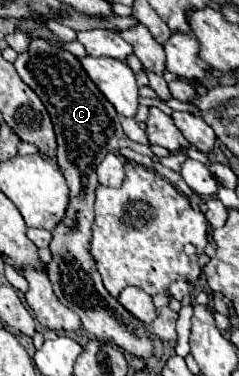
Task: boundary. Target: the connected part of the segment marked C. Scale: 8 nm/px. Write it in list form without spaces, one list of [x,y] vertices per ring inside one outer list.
[[[30,36],[30,46],[28,46],[28,52],[26,52],[26,68],[18,68],[16,72],[22,78],[22,82],[28,84],[38,94],[38,98],[42,100],[42,104],[46,106],[46,110],[50,114],[50,120],[52,120],[54,132],[56,132],[56,140],[58,140],[56,160],[58,160],[58,166],[60,166],[64,178],[68,180],[68,186],[70,186],[70,204],[68,204],[68,210],[66,210],[66,218],[64,218],[64,222],[60,222],[54,228],[54,232],[52,232],[54,236],[52,236],[52,242],[50,242],[52,262],[48,264],[48,274],[50,274],[54,292],[60,298],[60,302],[64,302],[64,306],[68,306],[70,310],[74,310],[80,316],[82,328],[86,332],[94,334],[98,340],[116,344],[118,348],[126,350],[128,354],[132,354],[136,358],[148,360],[148,358],[154,356],[154,340],[152,340],[154,336],[146,330],[144,322],[134,318],[116,298],[112,298],[104,290],[102,278],[100,278],[100,274],[96,274],[96,266],[92,266],[92,254],[88,254],[88,238],[92,238],[90,226],[94,222],[94,190],[98,186],[96,166],[102,162],[102,158],[108,152],[116,152],[120,148],[130,148],[134,152],[146,154],[146,156],[154,156],[154,154],[152,154],[150,146],[136,144],[124,134],[124,130],[120,126],[120,116],[114,110],[114,106],[104,98],[104,94],[90,80],[90,76],[86,74],[86,70],[80,64],[80,60],[74,54],[70,54],[68,50],[64,50],[60,44]]]

